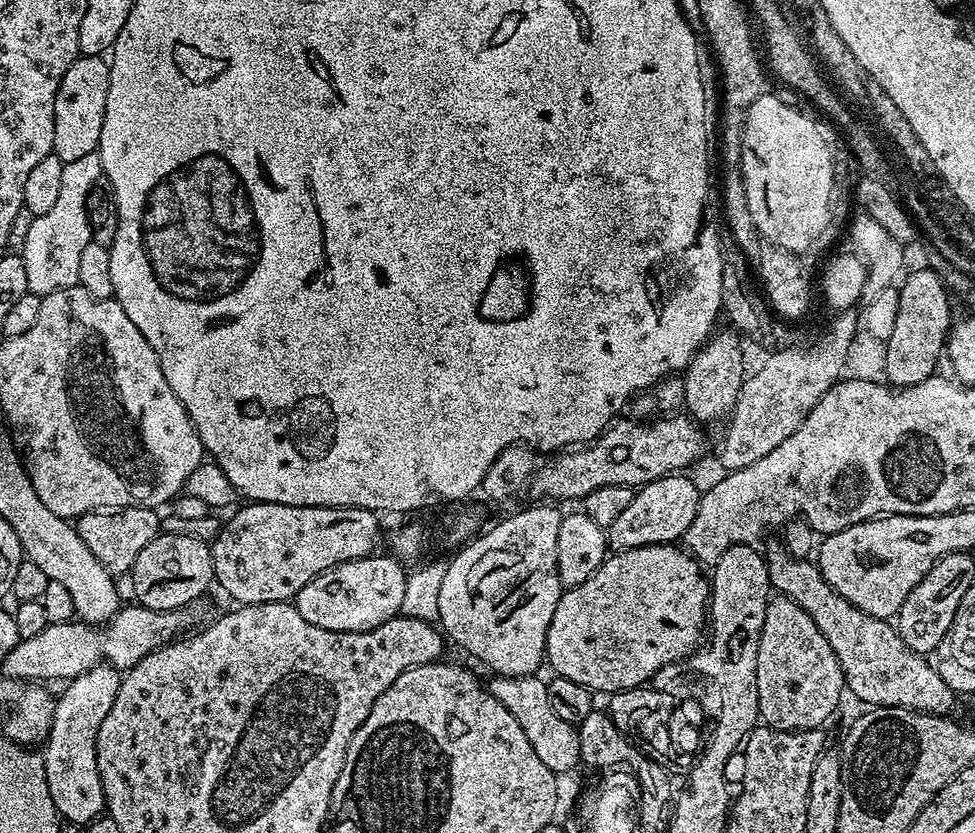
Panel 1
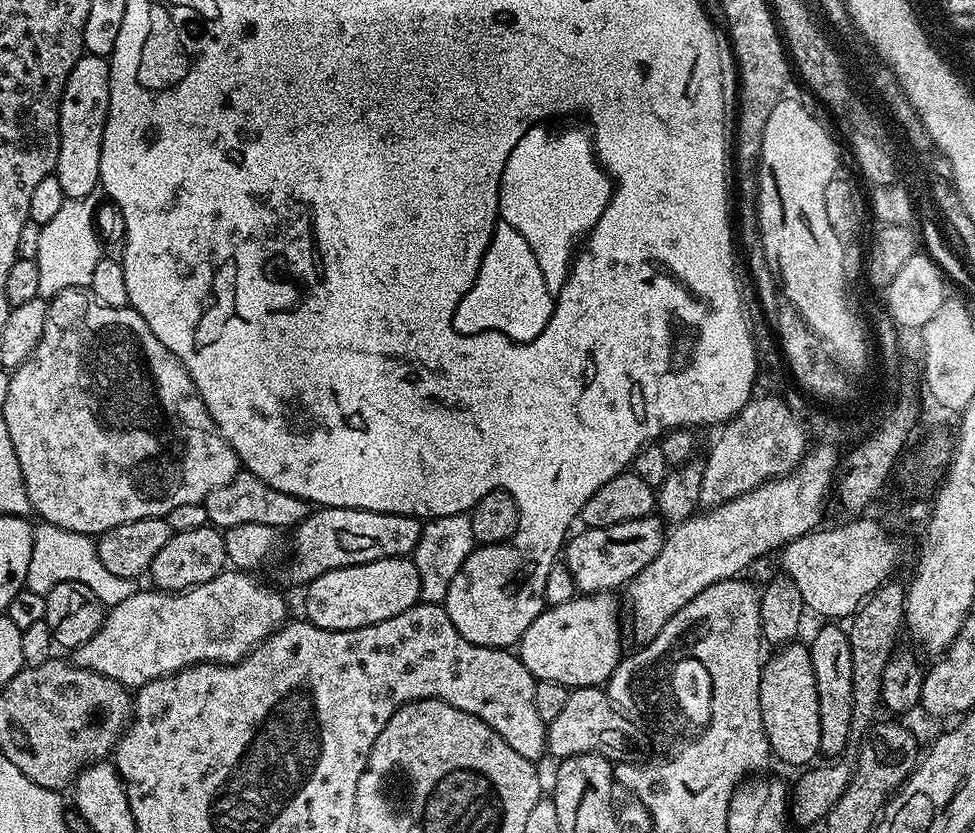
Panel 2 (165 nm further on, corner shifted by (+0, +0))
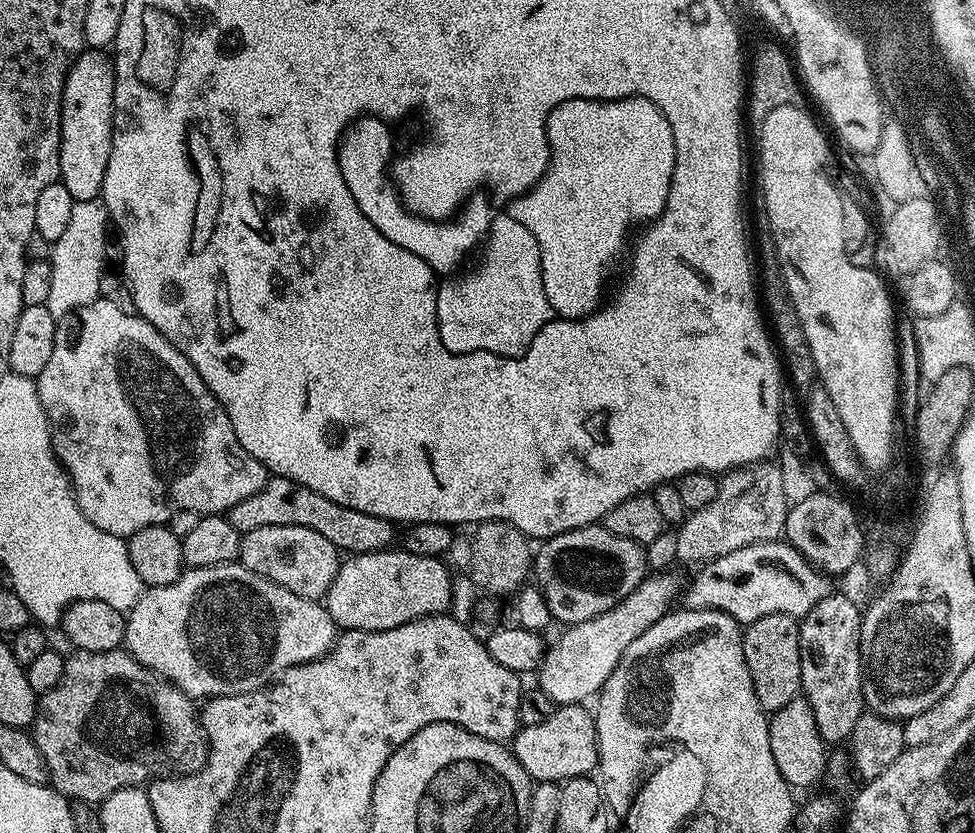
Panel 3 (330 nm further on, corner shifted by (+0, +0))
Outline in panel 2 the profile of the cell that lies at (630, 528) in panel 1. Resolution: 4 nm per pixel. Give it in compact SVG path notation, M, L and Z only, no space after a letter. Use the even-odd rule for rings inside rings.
M656 514L618 522L618 526L609 528L584 528L567 541L564 552L562 548L562 560L574 578L577 593L612 592L623 589L629 580L636 579L642 569L654 562L658 550L662 550L665 535L666 525Z

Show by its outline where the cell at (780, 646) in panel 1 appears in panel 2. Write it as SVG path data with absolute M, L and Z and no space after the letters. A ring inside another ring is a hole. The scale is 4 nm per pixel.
M800 643L777 647L773 651L776 653L763 661L760 669L760 709L771 755L775 759L777 756L784 764L808 766L821 755L818 682L814 682L812 649L807 643Z

